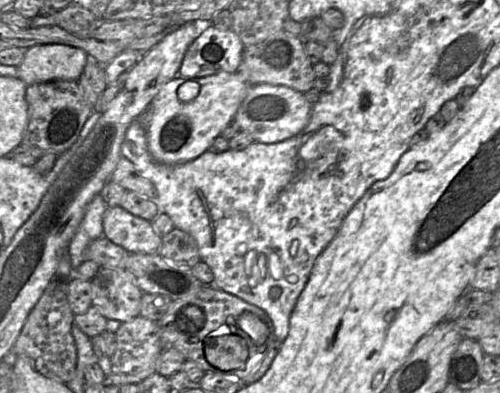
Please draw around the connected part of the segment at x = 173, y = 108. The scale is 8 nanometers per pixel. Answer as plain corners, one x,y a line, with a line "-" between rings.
220,72
205,77
174,77
153,98
149,108
151,123
147,132
153,159
166,165
192,161
208,151
215,138
232,121
246,96
249,85
239,72

